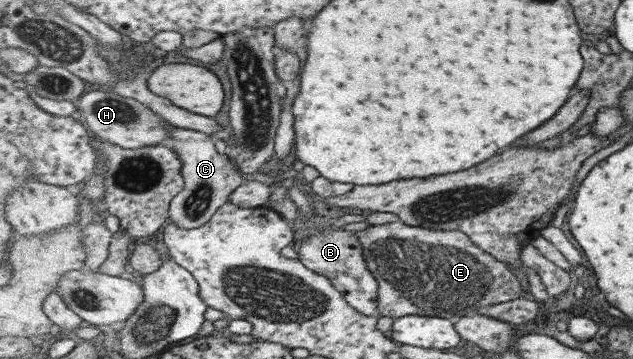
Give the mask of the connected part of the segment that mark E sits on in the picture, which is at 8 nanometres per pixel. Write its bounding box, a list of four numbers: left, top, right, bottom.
[357,220,522,323]

